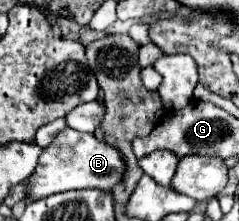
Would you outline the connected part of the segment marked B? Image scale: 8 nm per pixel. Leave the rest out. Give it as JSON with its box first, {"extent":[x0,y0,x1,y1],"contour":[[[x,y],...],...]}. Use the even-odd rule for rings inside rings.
{"extent":[28,129,126,199],"contour":[[[64,129],[50,147],[44,149],[36,171],[30,175],[28,191],[30,199],[42,199],[60,191],[72,189],[102,189],[112,191],[126,175],[126,161],[116,145],[110,145],[90,133],[80,133],[74,129]]]}

